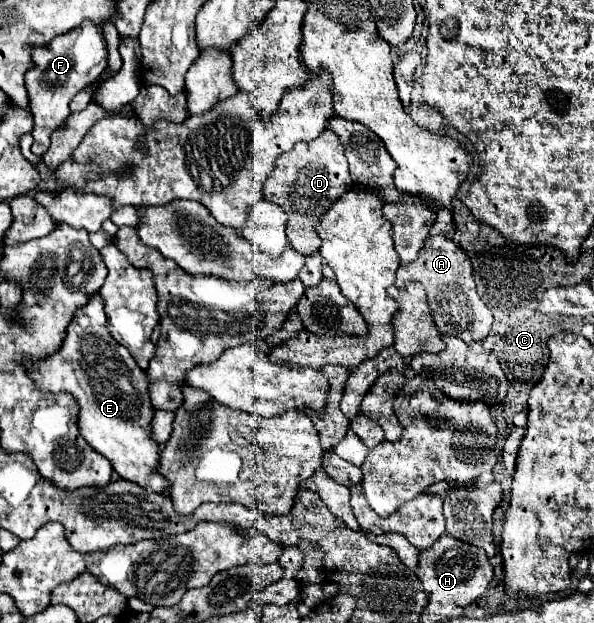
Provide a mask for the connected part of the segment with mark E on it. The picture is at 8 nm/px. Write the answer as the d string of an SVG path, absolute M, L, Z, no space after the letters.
M98 292L76 310L76 316L66 328L66 338L60 350L38 362L26 360L24 366L40 392L68 392L78 402L80 436L106 456L124 480L150 488L150 492L166 492L168 482L154 474L160 450L150 440L150 420L154 410L148 396L146 374L134 364L130 352L116 344L108 332L104 300Z

